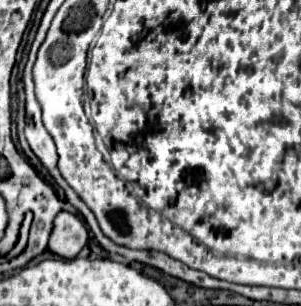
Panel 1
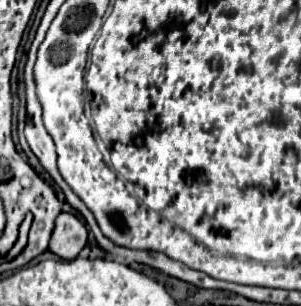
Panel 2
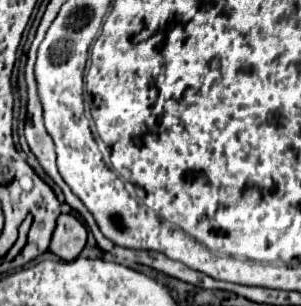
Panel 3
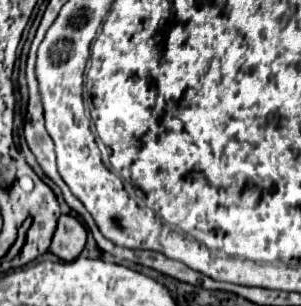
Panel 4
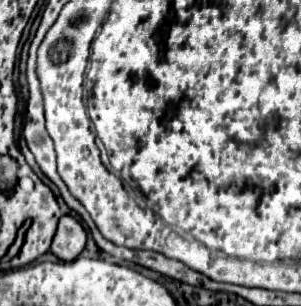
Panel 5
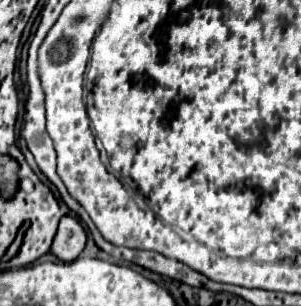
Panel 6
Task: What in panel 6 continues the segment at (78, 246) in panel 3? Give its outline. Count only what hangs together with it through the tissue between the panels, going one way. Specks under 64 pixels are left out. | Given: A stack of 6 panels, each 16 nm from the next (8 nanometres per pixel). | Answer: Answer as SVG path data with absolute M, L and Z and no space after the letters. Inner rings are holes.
M62 216L50 252L64 262L72 262L74 258L80 256L84 244L86 244L86 232L80 226L80 222L72 216Z

